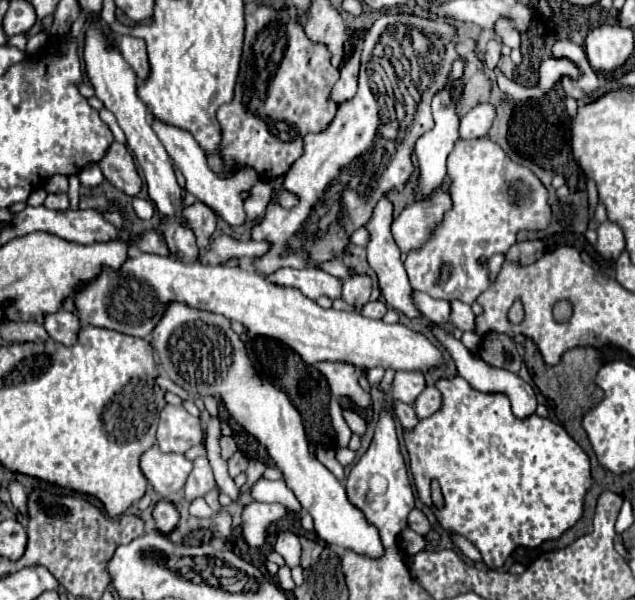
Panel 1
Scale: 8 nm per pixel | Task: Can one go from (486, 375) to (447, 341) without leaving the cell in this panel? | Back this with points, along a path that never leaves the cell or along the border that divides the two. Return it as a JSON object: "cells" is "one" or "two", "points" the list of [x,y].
{"cells":"one","points":[[467,362]]}

